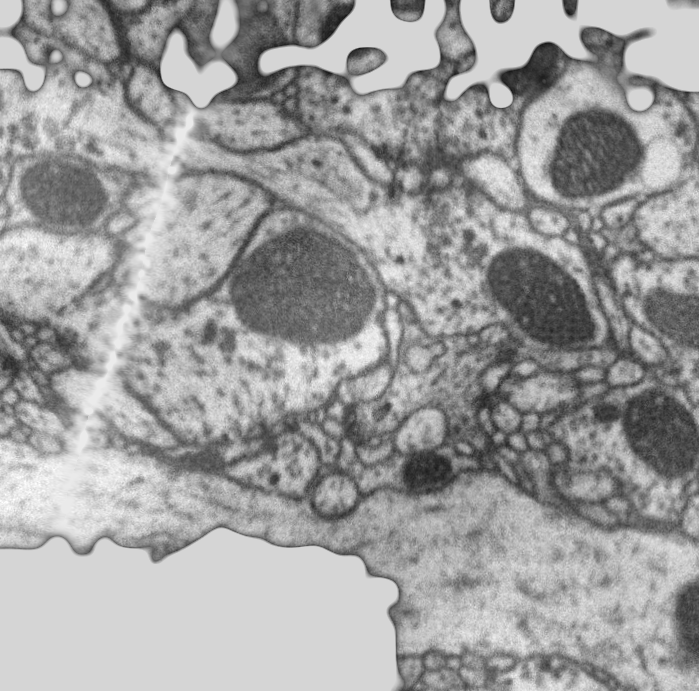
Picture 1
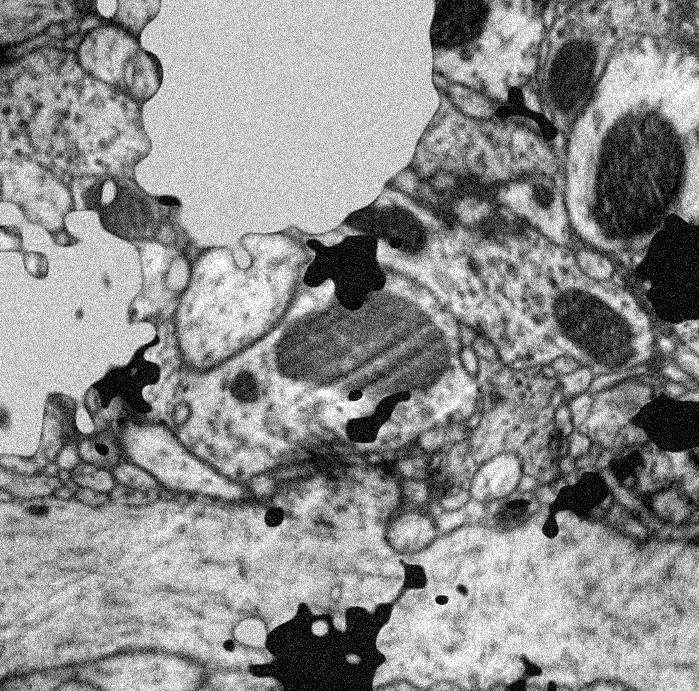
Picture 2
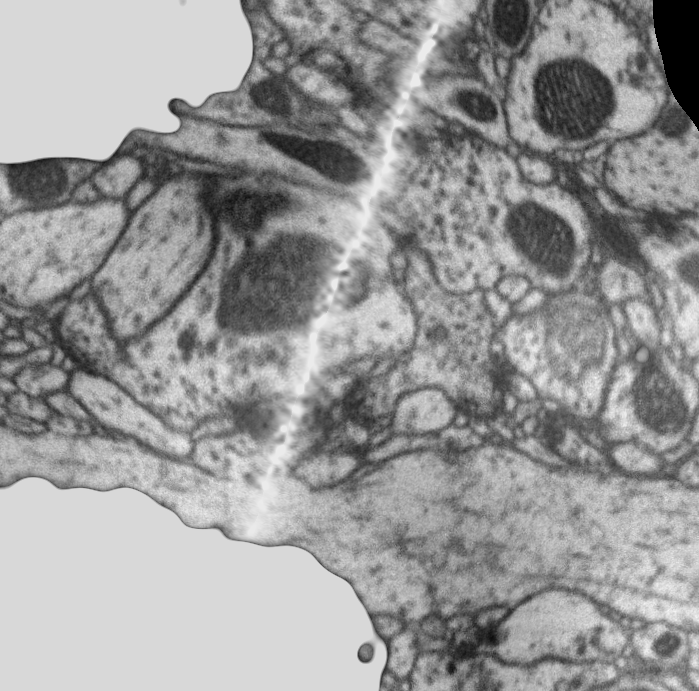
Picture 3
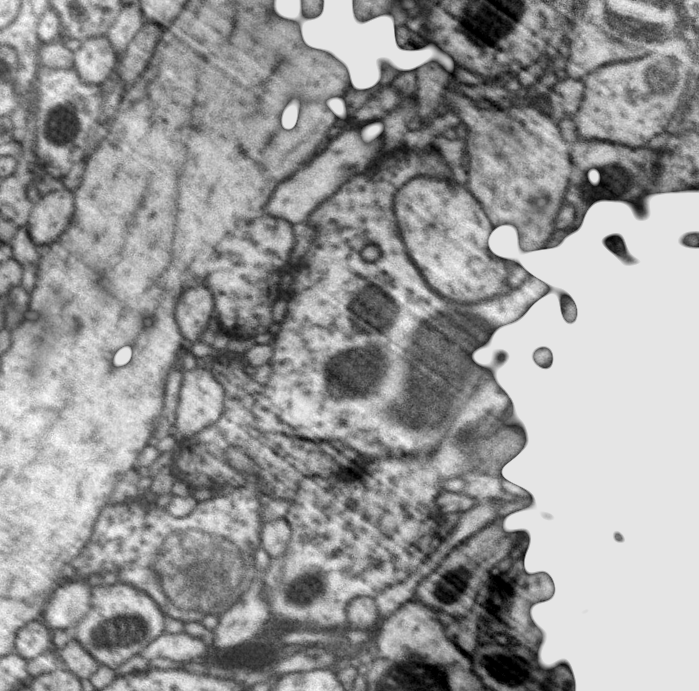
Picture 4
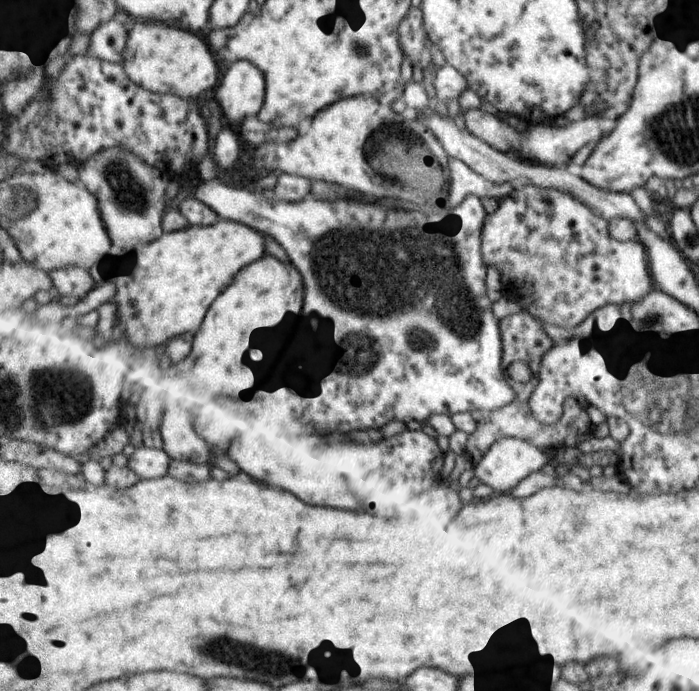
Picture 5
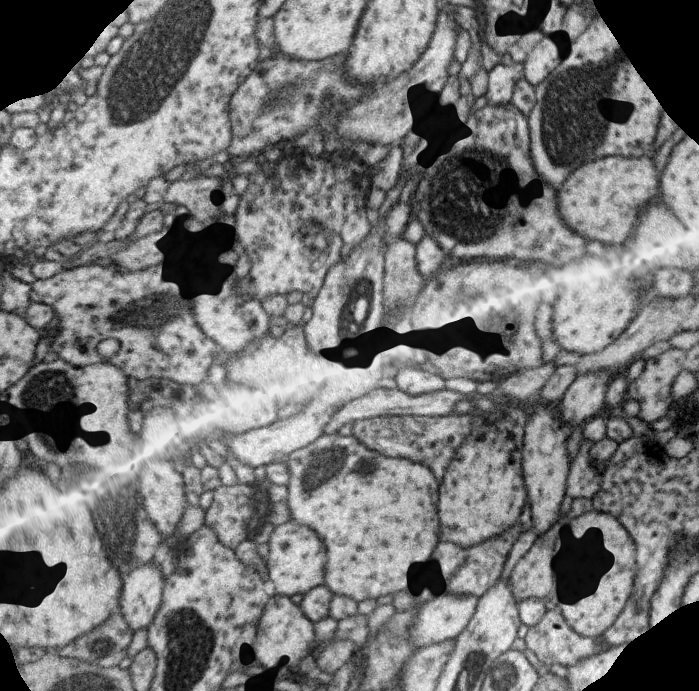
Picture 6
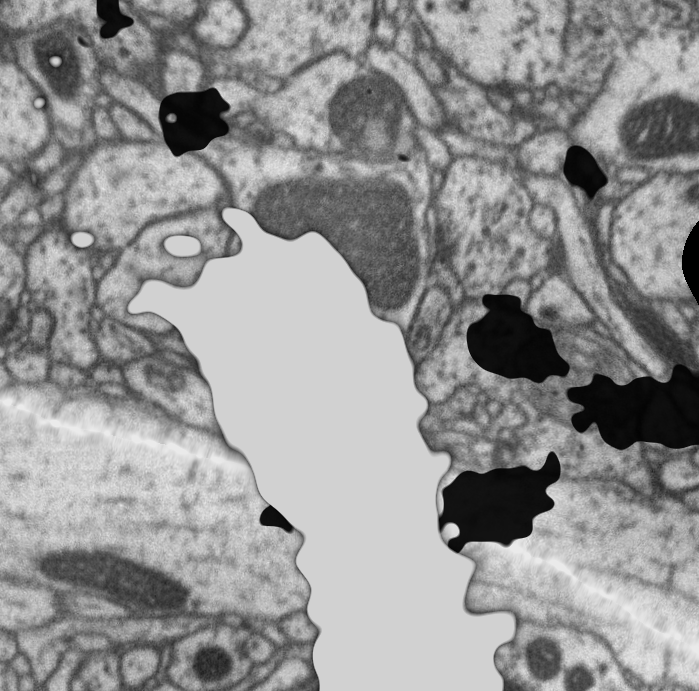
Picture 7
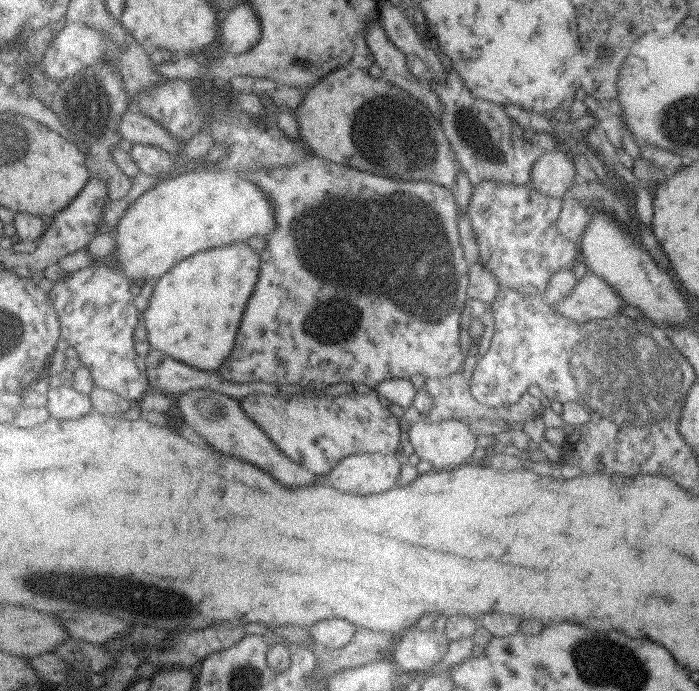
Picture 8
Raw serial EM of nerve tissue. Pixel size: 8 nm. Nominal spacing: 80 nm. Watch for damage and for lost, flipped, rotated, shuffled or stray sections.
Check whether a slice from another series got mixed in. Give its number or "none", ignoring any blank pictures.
6

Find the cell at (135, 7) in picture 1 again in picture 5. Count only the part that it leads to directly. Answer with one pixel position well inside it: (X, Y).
(229, 12)

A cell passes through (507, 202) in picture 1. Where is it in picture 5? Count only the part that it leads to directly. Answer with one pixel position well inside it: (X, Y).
(553, 146)

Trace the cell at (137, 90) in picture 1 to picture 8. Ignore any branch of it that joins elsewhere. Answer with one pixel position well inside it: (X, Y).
(241, 32)

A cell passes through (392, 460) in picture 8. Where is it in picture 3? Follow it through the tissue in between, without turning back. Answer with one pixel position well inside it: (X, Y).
(327, 470)

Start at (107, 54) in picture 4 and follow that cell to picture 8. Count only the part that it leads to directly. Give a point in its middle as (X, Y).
(171, 686)

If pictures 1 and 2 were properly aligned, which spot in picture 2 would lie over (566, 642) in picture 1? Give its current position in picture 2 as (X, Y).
(621, 673)

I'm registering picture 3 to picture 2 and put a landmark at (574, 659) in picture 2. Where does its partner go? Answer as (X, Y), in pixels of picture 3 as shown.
(516, 578)

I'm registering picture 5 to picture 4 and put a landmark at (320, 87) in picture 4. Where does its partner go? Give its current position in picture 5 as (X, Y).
(199, 511)

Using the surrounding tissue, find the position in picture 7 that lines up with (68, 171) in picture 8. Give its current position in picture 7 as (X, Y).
(34, 115)

